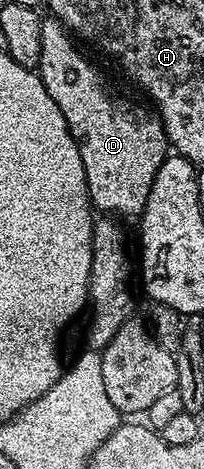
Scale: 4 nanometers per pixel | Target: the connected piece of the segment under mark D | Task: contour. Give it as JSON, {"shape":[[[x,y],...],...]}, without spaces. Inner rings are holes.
{"shape":[[[43,20],[42,50],[36,72],[42,78],[48,95],[52,95],[56,107],[60,107],[60,115],[64,115],[64,123],[68,123],[68,131],[80,151],[80,159],[84,159],[84,175],[88,183],[91,206],[102,215],[113,215],[118,219],[137,218],[148,203],[152,179],[156,179],[160,163],[164,163],[164,159],[168,156],[168,142],[162,120],[158,118],[157,112],[145,113],[140,106],[113,97],[106,90],[101,75],[90,66],[89,59],[77,47],[79,48],[75,38],[61,21]]]}

